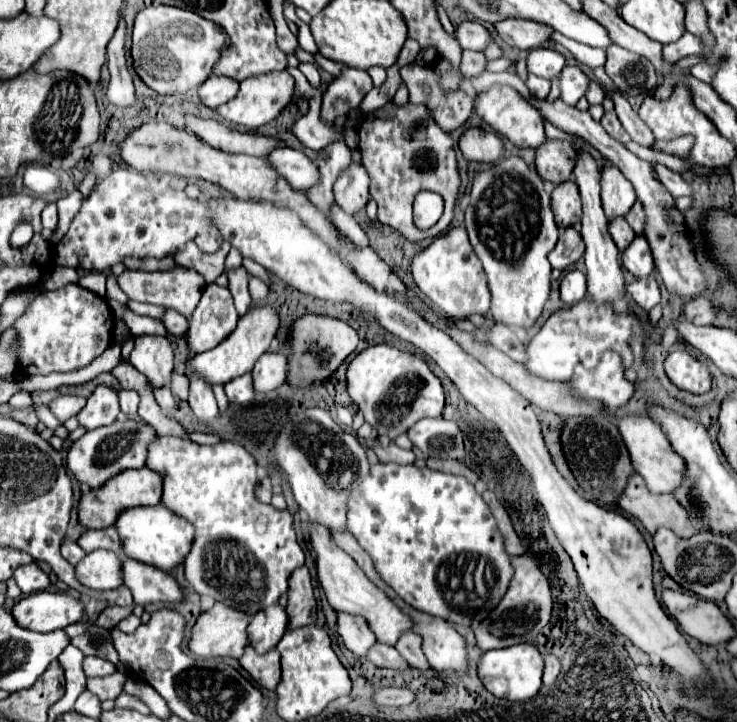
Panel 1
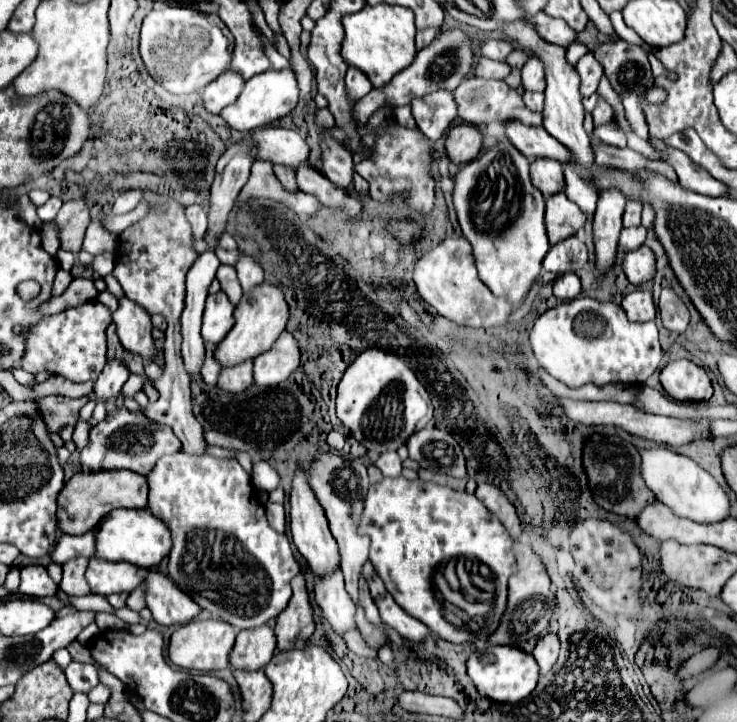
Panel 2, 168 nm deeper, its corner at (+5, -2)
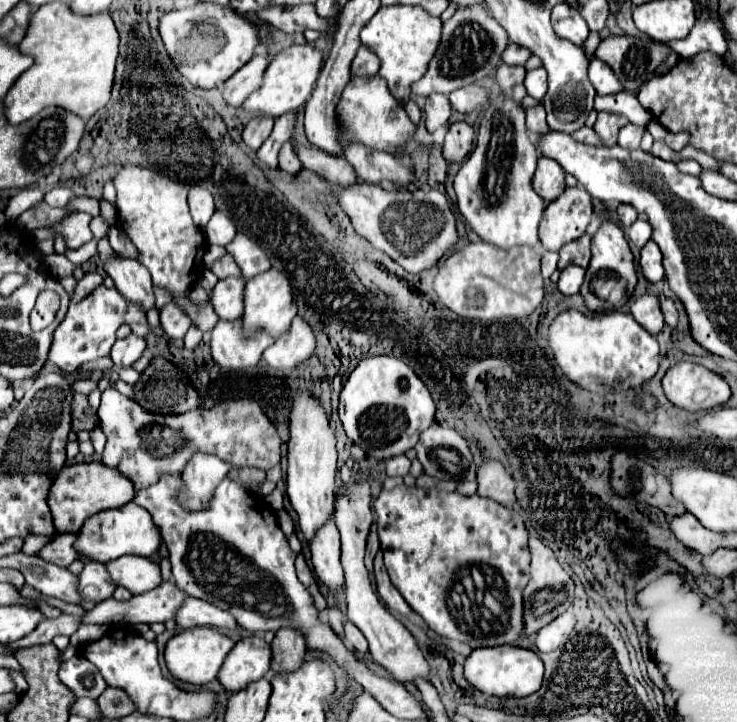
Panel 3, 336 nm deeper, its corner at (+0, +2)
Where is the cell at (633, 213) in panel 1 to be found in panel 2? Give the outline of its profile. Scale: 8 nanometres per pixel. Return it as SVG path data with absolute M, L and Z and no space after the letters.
M629 201L625 205L625 213L623 213L623 227L639 227L641 225L641 203Z

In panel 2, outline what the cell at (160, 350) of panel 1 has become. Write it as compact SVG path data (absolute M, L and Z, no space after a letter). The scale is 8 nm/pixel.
M123 295L113 313L113 323L117 325L117 335L127 351L139 353L141 357L153 361L155 345L151 337L151 315L141 305L135 305L135 301Z

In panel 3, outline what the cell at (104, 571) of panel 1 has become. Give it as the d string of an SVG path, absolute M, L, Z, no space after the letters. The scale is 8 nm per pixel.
M124 555L108 561L106 571L116 585L126 587L132 595L152 591L156 585L162 583L160 567L154 561L138 555Z

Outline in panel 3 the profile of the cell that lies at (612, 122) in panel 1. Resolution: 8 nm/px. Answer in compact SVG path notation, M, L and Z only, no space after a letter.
M624 125L618 133L618 145L620 147L626 147L626 149L638 149L640 147L640 139L642 139L642 133L644 129L638 127L638 125Z

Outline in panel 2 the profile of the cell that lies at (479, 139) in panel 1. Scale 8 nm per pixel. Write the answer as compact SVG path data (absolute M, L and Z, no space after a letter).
M455 125L447 133L445 149L455 165L473 161L483 147L483 137L473 125Z

